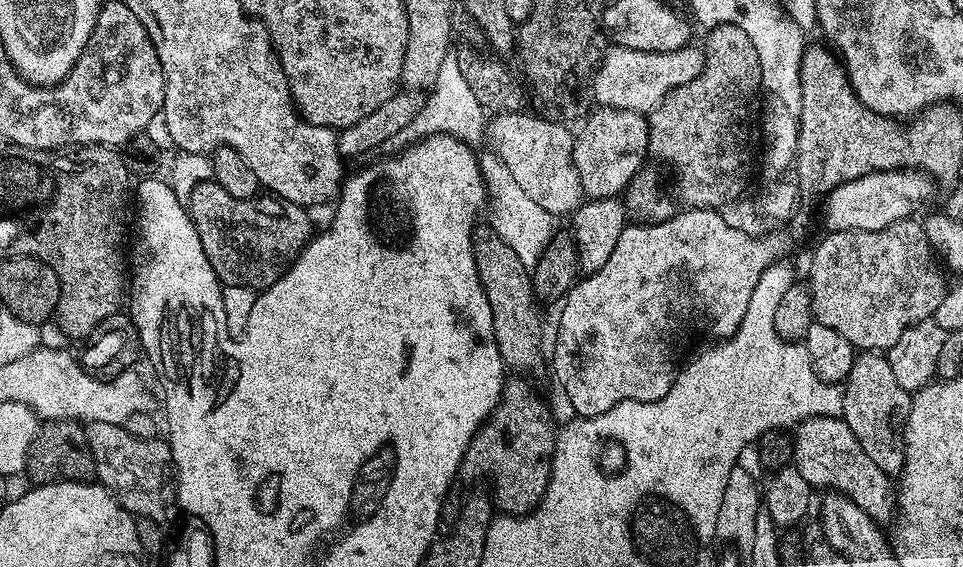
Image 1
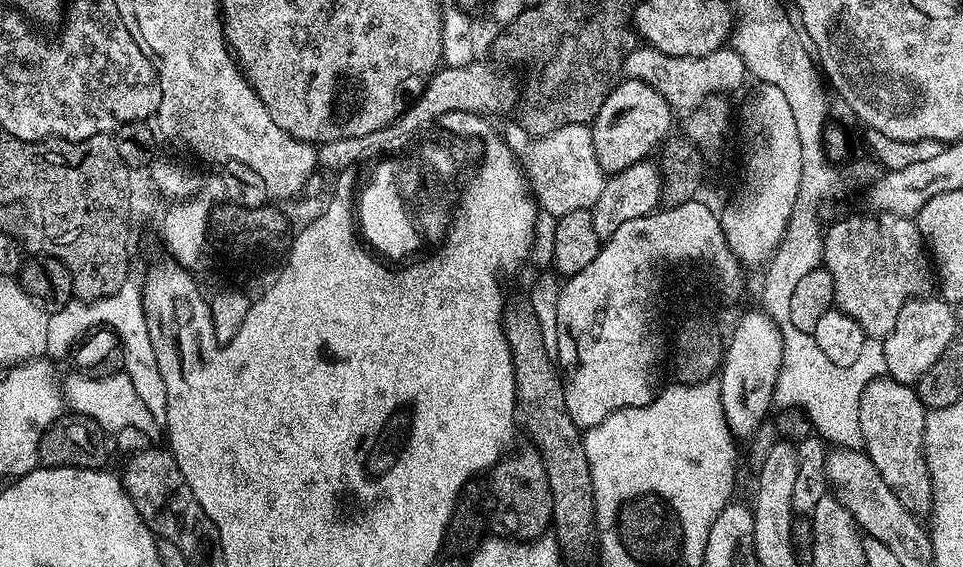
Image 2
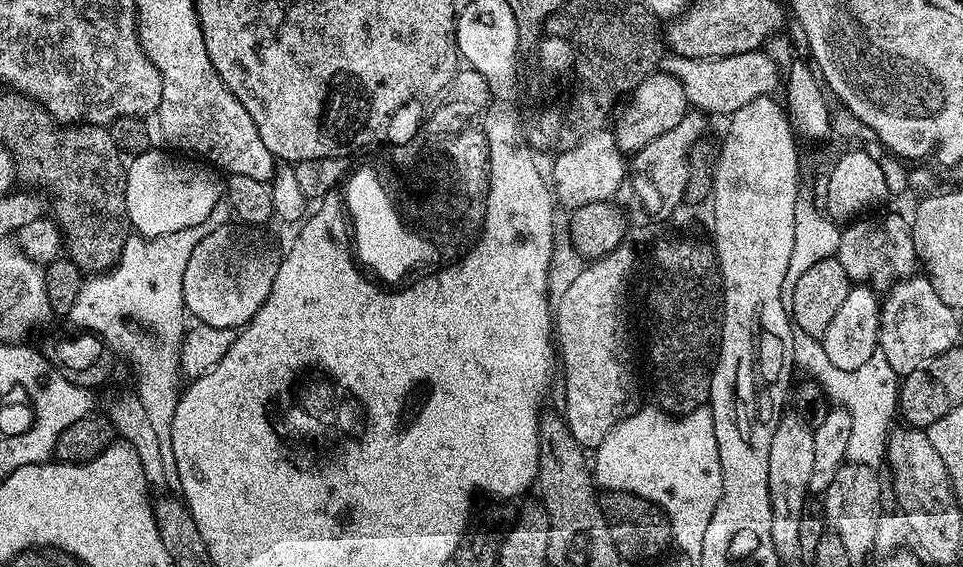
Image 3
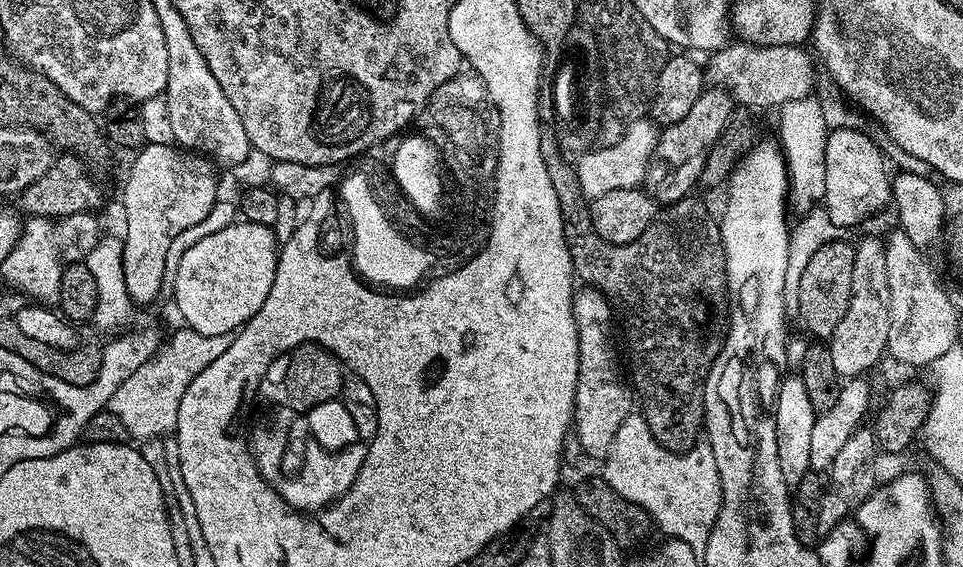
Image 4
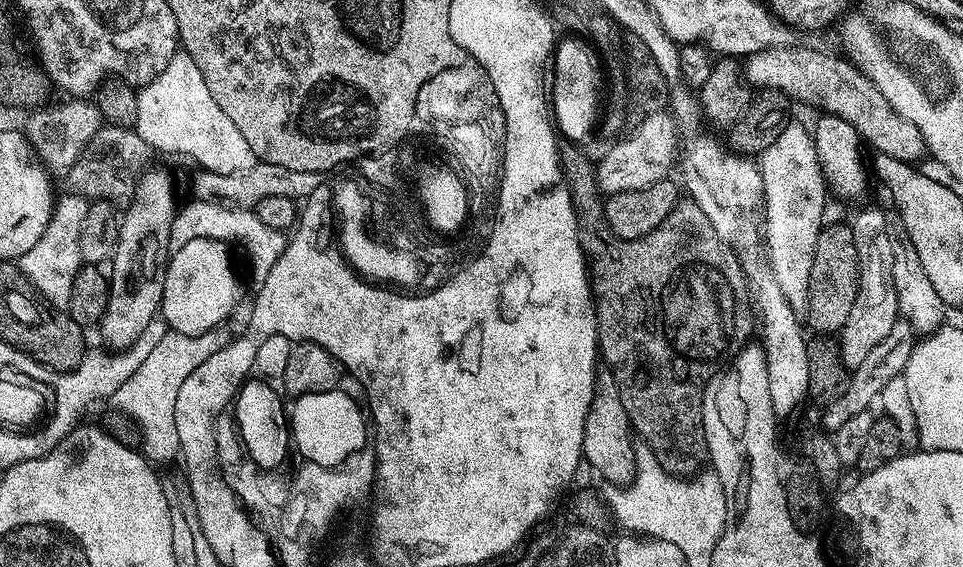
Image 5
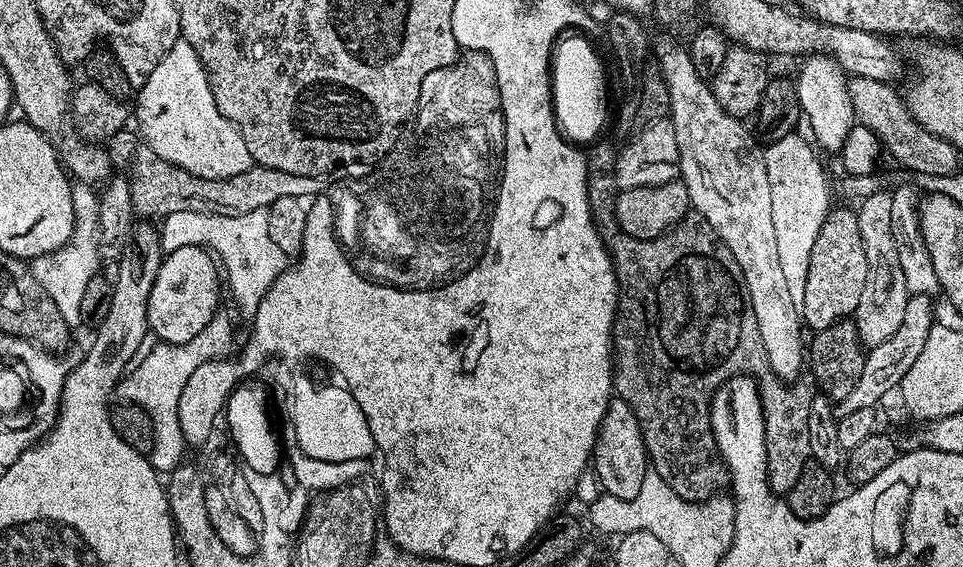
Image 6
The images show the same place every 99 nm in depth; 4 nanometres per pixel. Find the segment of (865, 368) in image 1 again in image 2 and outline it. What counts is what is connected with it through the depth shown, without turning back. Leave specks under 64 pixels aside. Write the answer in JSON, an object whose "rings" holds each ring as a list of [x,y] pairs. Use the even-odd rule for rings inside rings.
{"rings":[[[891,378],[870,381],[861,396],[862,444],[878,468],[886,485],[915,514],[927,513],[932,506],[932,471],[928,469],[924,422],[926,407],[915,387]]]}

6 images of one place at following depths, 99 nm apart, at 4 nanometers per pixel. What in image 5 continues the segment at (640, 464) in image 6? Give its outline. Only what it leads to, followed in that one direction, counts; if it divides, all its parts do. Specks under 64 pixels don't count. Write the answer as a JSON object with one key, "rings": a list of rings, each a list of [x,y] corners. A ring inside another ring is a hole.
{"rings":[[[597,371],[596,389],[590,402],[590,410],[584,419],[582,434],[582,456],[590,462],[593,473],[600,476],[608,486],[624,486],[631,483],[636,472],[636,456],[634,449],[634,433],[628,423],[626,406],[622,406],[622,398],[618,394],[618,386],[611,372]]]}

